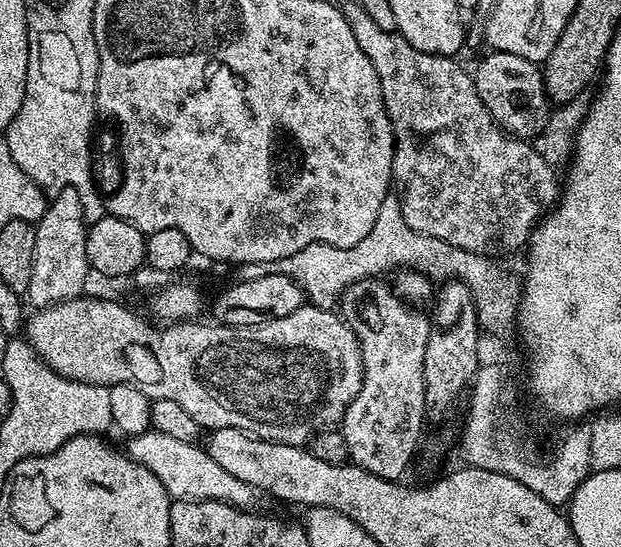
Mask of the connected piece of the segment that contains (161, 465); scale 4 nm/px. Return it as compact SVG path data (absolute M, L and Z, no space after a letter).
M144 429L127 446L129 458L139 465L151 469L159 481L163 481L163 489L169 494L170 500L178 499L214 499L220 503L230 503L233 507L246 509L254 506L253 502L259 499L259 492L251 485L239 481L222 469L212 457L207 454L204 446L197 443L179 441L168 433L159 433L152 429Z

